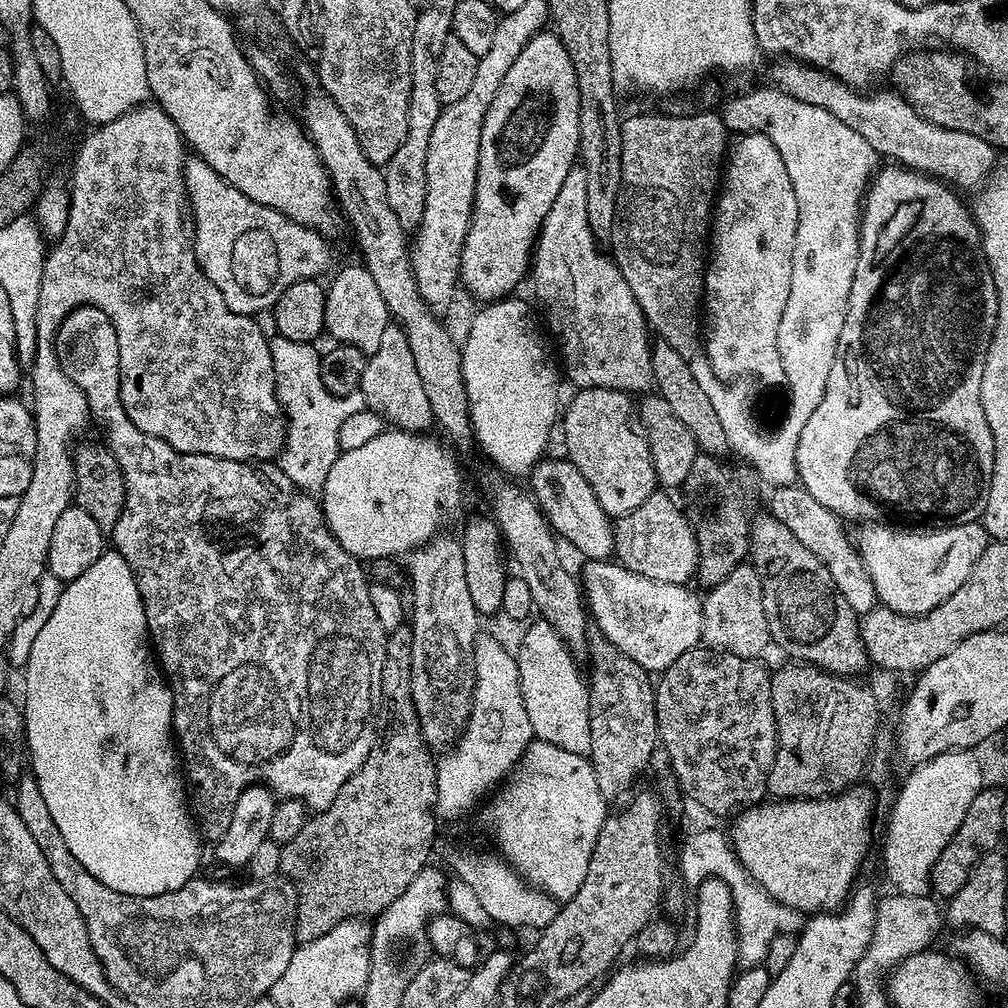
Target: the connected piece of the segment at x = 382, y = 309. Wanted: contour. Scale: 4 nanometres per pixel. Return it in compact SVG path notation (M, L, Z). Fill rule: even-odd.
M355 262L349 268L344 268L332 280L332 285L327 285L326 291L326 318L324 319L324 332L333 336L336 344L349 344L365 354L370 354L378 350L378 345L382 343L382 334L390 322L386 301L382 298L382 290L378 290L378 285L374 283L374 278L370 278L370 270L364 268L363 263Z

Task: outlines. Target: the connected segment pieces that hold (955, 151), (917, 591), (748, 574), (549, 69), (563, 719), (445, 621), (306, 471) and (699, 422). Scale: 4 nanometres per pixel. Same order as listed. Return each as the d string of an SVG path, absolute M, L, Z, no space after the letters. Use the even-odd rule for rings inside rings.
M780 58L773 64L776 65L772 68L771 83L775 87L787 96L798 98L798 102L806 102L834 114L838 122L846 122L850 130L862 134L862 138L866 138L866 142L870 142L872 149L881 157L893 156L897 165L934 176L957 189L976 190L992 175L998 163L997 149L990 142L982 142L982 138L974 138L974 134L946 130L922 118L895 91L864 96L868 94L851 88L837 76L823 72L821 68L813 68L811 64L801 64L799 60L791 58Z
M868 522L857 536L854 536L854 547L860 561L866 566L870 574L870 582L876 591L877 601L883 607L896 612L899 616L925 616L934 606L946 602L962 582L966 582L966 574L974 570L974 562L982 558L982 550L990 542L988 532L983 523L949 524L936 526L931 530L916 530L920 532L899 532L899 527L889 526L884 522Z
M751 563L728 568L724 577L711 585L703 597L702 640L709 649L729 652L738 658L754 660L770 648L772 635L766 626L766 606L762 606L762 582Z
M542 30L526 46L522 46L522 54L514 61L514 66L502 78L502 86L498 86L498 94L494 94L494 102L490 102L490 110L486 110L486 122L482 122L482 142L478 146L478 172L476 174L476 193L472 202L472 217L468 222L468 233L464 244L460 247L460 279L462 288L469 292L476 302L503 300L520 284L520 279L527 277L530 265L534 260L534 249L538 239L538 229L544 224L546 214L550 214L550 206L554 206L554 198L558 198L558 190L562 190L562 182L566 182L566 174L577 163L580 150L580 131L578 130L578 78L574 74L574 62L570 62L570 54L566 54L566 46L557 38L555 31Z
M536 618L528 626L529 628L524 632L524 641L520 644L520 652L515 653L515 658L520 671L522 702L526 702L526 714L530 718L532 735L535 739L545 740L554 746L562 746L562 750L570 750L570 754L588 756L590 750L588 686L582 672L580 676L580 668L576 665L579 664L577 657L568 651L568 645L564 643L564 639L554 630L554 626L548 624L547 620Z
M445 534L437 535L435 538L429 540L428 543L415 549L410 556L412 561L406 564L406 572L410 577L410 588L412 584L412 604L410 600L410 627L412 629L411 690L412 697L414 698L414 710L416 711L418 722L420 723L420 733L422 734L425 744L432 750L444 747L444 749L447 749L449 746L455 745L460 733L463 732L465 726L468 725L468 715L472 709L472 694L476 690L476 667L472 661L472 651L476 648L476 638L478 635L478 629L476 629L476 627L482 622L474 606L474 601L470 598L469 587L466 584L466 571L461 541L457 539L455 535L454 537L444 535Z
M273 335L270 340L270 358L274 358L274 382L276 383L276 397L284 405L284 419L286 431L284 433L284 449L280 451L278 466L303 492L309 494L323 493L326 486L326 474L330 474L330 466L340 456L340 431L342 422L350 418L350 414L358 414L365 411L366 405L361 392L355 392L349 396L335 396L322 386L322 374L320 373L319 351L315 352L312 344L302 342L290 342L290 338L282 338Z
M657 339L652 346L652 383L655 391L670 405L670 410L674 410L674 415L680 419L682 426L690 430L694 438L697 449L705 456L724 458L729 455L730 449L726 430L722 430L722 422L718 419L718 414L714 410L710 398L698 386L698 378L694 378L692 364L674 346L670 346L662 339Z

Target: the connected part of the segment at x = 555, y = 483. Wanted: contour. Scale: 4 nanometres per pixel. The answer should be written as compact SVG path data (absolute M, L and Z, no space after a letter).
M541 459L532 469L530 495L536 501L544 519L548 521L549 528L563 543L565 540L570 547L577 548L584 555L585 561L609 559L613 555L614 546L613 521L606 514L606 510L602 510L590 482L582 478L582 470L578 470L578 466L574 466L571 460L548 459Z

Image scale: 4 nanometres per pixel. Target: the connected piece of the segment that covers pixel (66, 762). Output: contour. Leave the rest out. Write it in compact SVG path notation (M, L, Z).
M115 550L101 552L100 557L78 578L69 580L63 585L58 606L54 606L54 614L50 614L46 626L42 626L38 638L30 646L30 658L22 669L22 675L24 675L22 711L30 772L36 777L38 790L42 790L42 798L46 801L46 807L50 809L50 818L54 818L54 826L58 826L62 838L66 838L66 846L70 846L70 854L74 854L74 858L78 858L78 862L82 862L82 866L86 866L86 870L90 870L90 874L98 878L98 882L122 894L153 896L186 886L186 882L193 880L199 873L196 871L200 868L202 840L194 827L190 800L186 795L186 780L182 775L182 760L178 755L177 741L174 739L172 689L150 651L148 623L142 598L138 594L138 586L136 579L132 577L130 566L120 552Z

